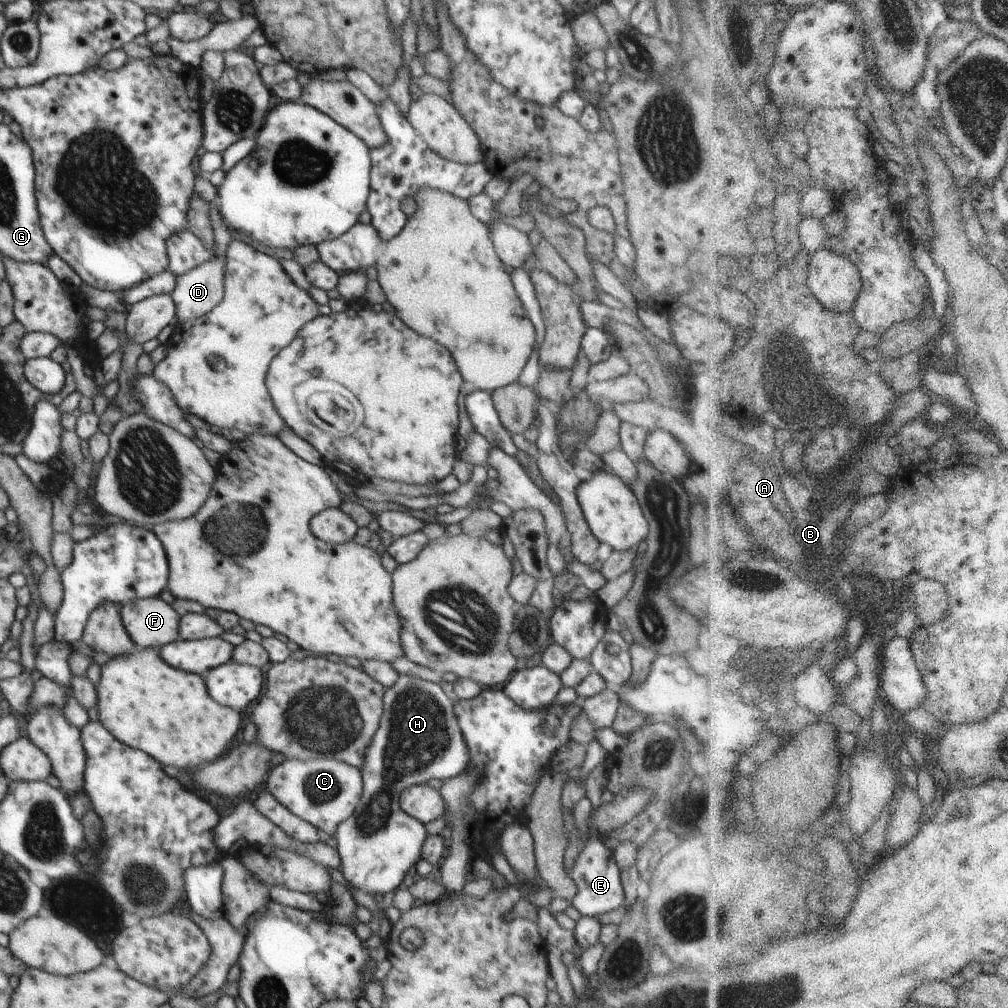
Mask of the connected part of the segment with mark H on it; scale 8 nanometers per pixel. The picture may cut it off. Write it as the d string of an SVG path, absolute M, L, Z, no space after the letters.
M399 673L398 679L383 696L383 713L378 730L365 750L363 765L359 768L363 776L363 795L354 814L340 823L335 834L342 874L349 884L348 891L367 888L371 894L380 896L398 890L403 886L404 876L413 873L428 832L424 823L407 814L400 806L402 791L410 785L421 785L428 780L454 778L466 771L470 753L459 722L455 717L455 702L446 695L439 683L433 683L412 675Z

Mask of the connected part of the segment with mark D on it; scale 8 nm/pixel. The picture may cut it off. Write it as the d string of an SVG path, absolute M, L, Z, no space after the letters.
M216 200L208 204L208 217L212 224L212 233L216 243L216 257L189 270L186 274L178 275L176 277L176 287L171 293L176 307L176 318L180 318L182 322L197 319L208 314L217 304L220 304L224 296L224 275L226 272L227 256L230 251L229 244L234 239L231 237L229 228L224 224Z

